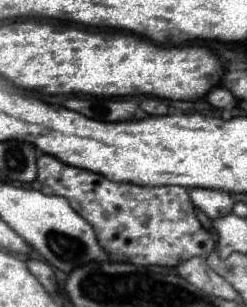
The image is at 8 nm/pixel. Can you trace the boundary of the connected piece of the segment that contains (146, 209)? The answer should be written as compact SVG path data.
M49 154L37 158L37 168L41 192L67 198L73 210L93 226L99 244L111 254L113 262L125 260L137 266L175 268L195 256L207 258L215 246L209 232L197 220L195 206L183 186L149 188L113 182L101 174L63 164Z

